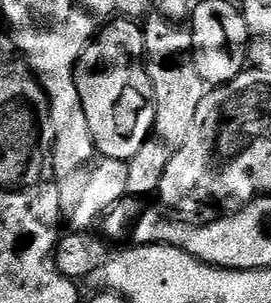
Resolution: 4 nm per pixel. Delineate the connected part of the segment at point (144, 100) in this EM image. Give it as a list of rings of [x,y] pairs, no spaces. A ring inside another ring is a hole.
[[[115,18],[102,25],[98,35],[80,54],[78,65],[74,67],[76,90],[80,90],[80,102],[84,106],[84,115],[88,118],[88,130],[92,130],[94,146],[99,157],[108,160],[128,161],[137,154],[140,146],[151,139],[154,130],[154,91],[152,82],[146,73],[146,47],[142,24],[134,18]]]

